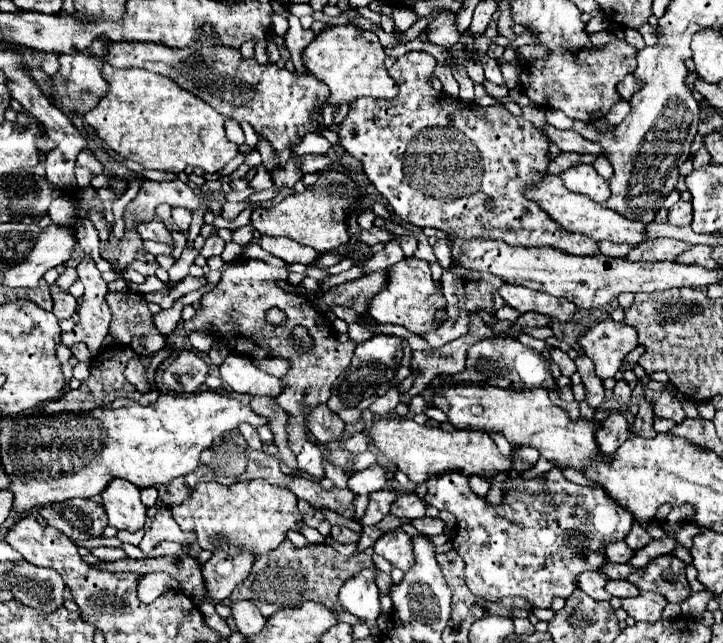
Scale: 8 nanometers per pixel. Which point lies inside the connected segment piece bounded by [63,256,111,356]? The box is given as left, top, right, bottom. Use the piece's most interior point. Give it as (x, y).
(95, 316)

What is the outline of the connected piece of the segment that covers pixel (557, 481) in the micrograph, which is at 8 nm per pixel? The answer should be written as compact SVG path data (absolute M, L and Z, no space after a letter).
M551 468L549 472L539 476L539 492L519 492L519 490L505 490L503 500L499 506L487 502L487 498L477 496L469 488L469 480L461 472L451 472L445 476L435 476L427 480L427 494L425 502L447 510L457 518L457 530L453 536L453 548L465 560L465 582L469 590L489 602L495 602L503 596L521 596L533 608L549 608L555 596L569 596L577 590L577 576L579 576L579 552L585 552L587 570L599 570L605 564L605 548L613 542L625 540L633 526L633 514L625 512L619 504L613 504L601 488L593 486L579 486L569 482L563 476L561 468Z

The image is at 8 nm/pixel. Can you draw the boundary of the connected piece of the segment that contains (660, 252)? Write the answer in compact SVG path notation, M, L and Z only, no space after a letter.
M655 238L655 240L649 240L649 252L641 260L649 260L649 262L651 260L655 262L675 260L681 252L685 252L685 248L689 248L687 242L673 240L673 238Z

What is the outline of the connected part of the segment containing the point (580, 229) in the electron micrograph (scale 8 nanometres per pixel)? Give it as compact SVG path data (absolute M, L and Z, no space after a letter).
M545 176L541 180L541 184L529 188L525 192L527 198L535 200L555 222L559 222L565 230L569 232L577 232L577 234L583 234L583 236L589 236L591 240L595 242L601 242L601 240L609 240L609 242L615 242L615 244L629 244L629 246L639 246L641 242L647 242L649 236L647 236L647 228L643 222L639 220L629 220L621 214L617 214L615 210L609 210L593 200L589 200L587 196L583 194L575 194L571 190L565 188L565 184L561 182L559 176Z

